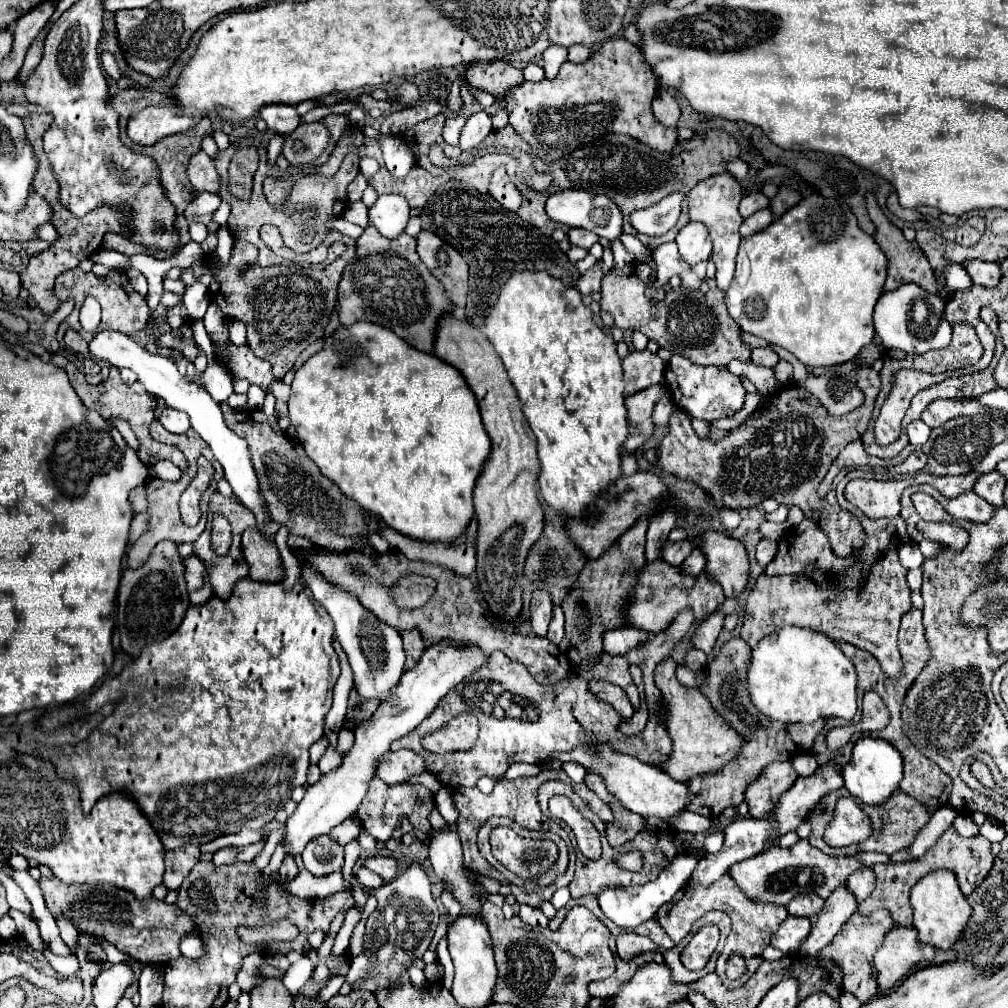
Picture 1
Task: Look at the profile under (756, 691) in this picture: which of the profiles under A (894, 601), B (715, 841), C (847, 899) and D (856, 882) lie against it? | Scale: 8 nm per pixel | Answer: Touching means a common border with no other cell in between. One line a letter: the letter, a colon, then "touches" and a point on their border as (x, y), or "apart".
A: touches (799, 626)
B: apart
C: apart
D: apart

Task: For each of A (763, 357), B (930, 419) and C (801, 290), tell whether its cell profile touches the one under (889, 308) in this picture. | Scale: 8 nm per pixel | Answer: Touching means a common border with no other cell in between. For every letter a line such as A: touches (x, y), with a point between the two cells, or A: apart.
A: apart
B: apart
C: touches (872, 314)

